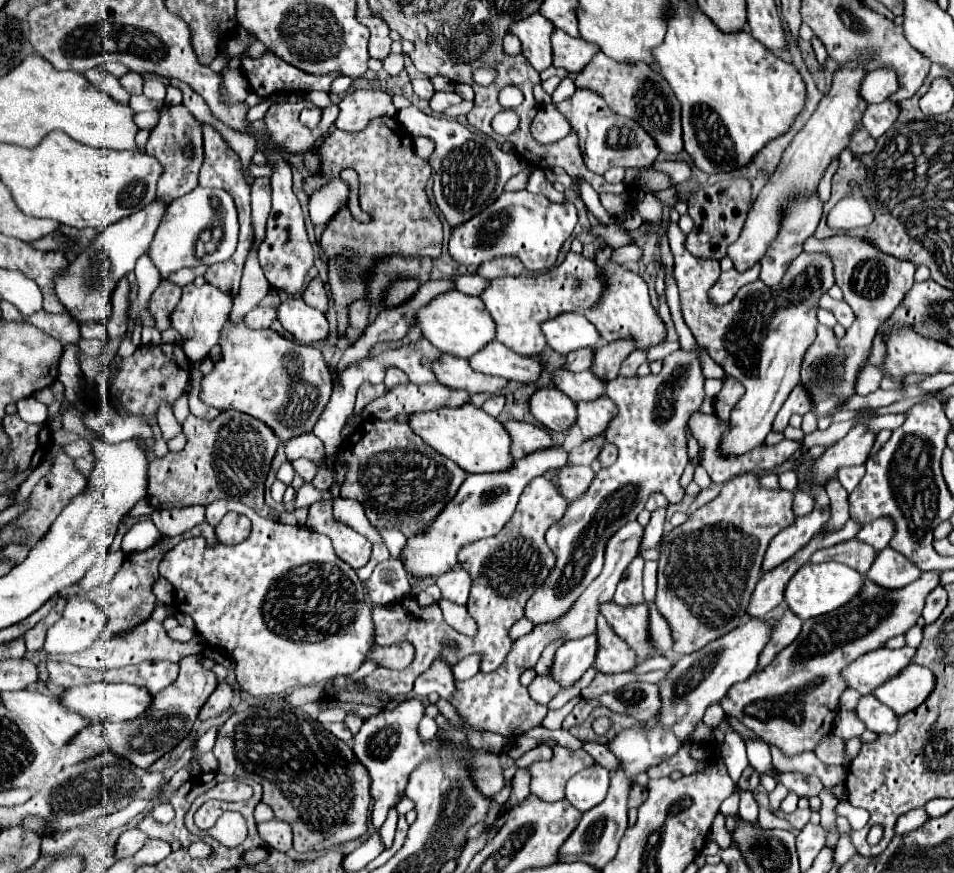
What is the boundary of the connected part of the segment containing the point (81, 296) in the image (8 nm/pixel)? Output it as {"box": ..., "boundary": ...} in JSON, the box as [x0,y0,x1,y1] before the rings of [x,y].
{"box":[55,201,167,323],"boundary":[[[153,201],[145,211],[137,211],[135,215],[129,215],[121,219],[119,223],[109,225],[103,233],[99,233],[89,247],[85,247],[75,261],[71,261],[55,279],[55,295],[59,303],[65,307],[65,311],[79,323],[107,323],[113,305],[111,305],[111,295],[117,287],[117,283],[127,277],[133,269],[135,263],[141,255],[149,253],[149,245],[153,241],[153,235],[161,223],[161,215],[165,213],[167,207],[161,207],[161,203]]]}

